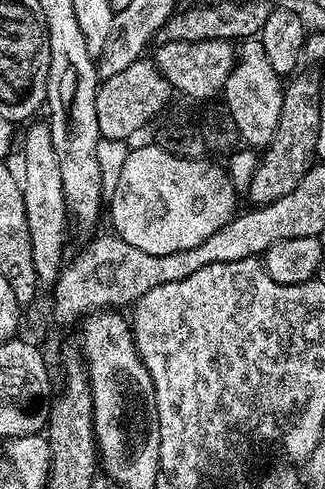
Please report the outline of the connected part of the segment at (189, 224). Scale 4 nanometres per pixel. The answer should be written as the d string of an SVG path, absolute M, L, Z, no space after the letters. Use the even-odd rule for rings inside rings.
M155 143L145 148L133 147L123 163L117 190L110 201L112 207L111 231L132 246L144 250L148 255L170 255L175 251L190 250L201 246L212 234L230 223L236 216L236 188L233 177L223 167L211 164L208 158L189 160L186 156L176 156Z

